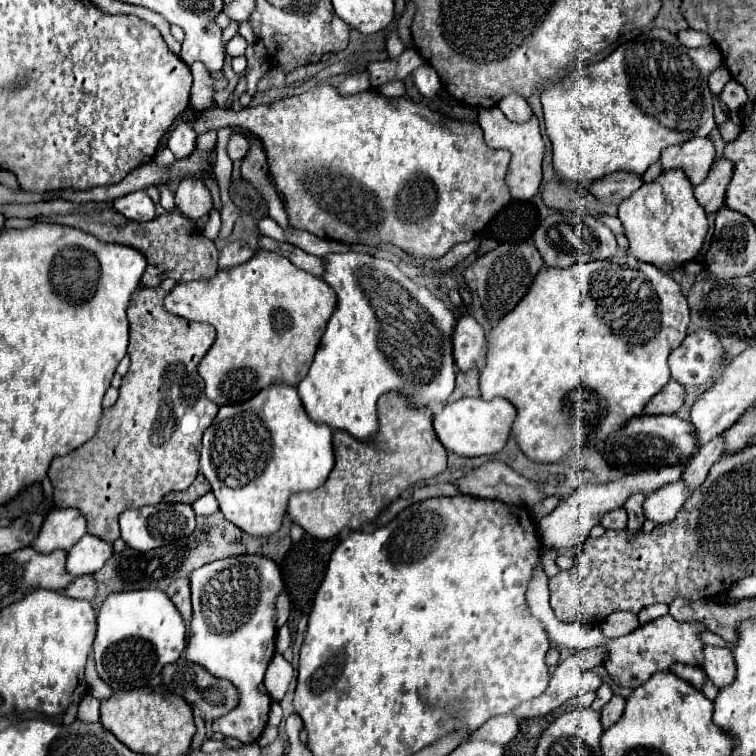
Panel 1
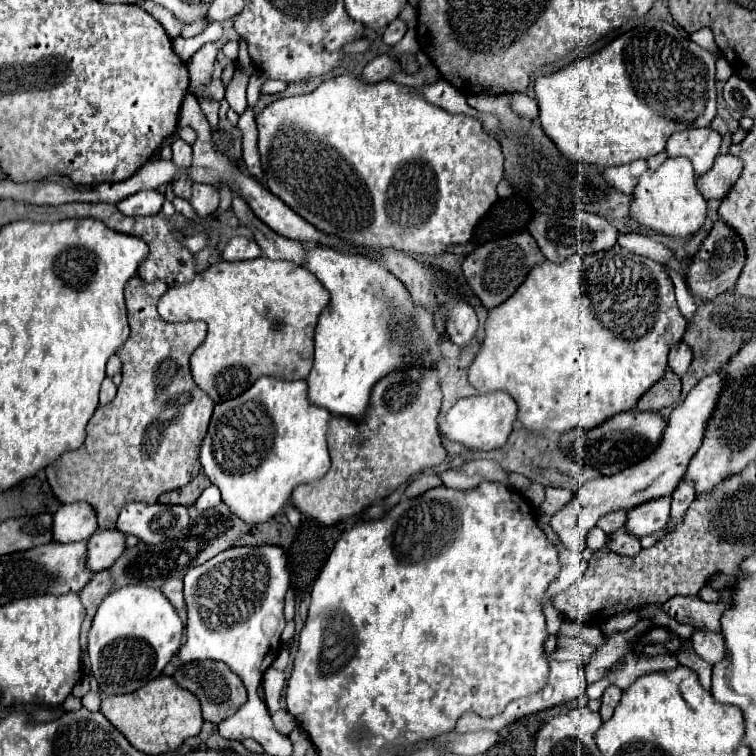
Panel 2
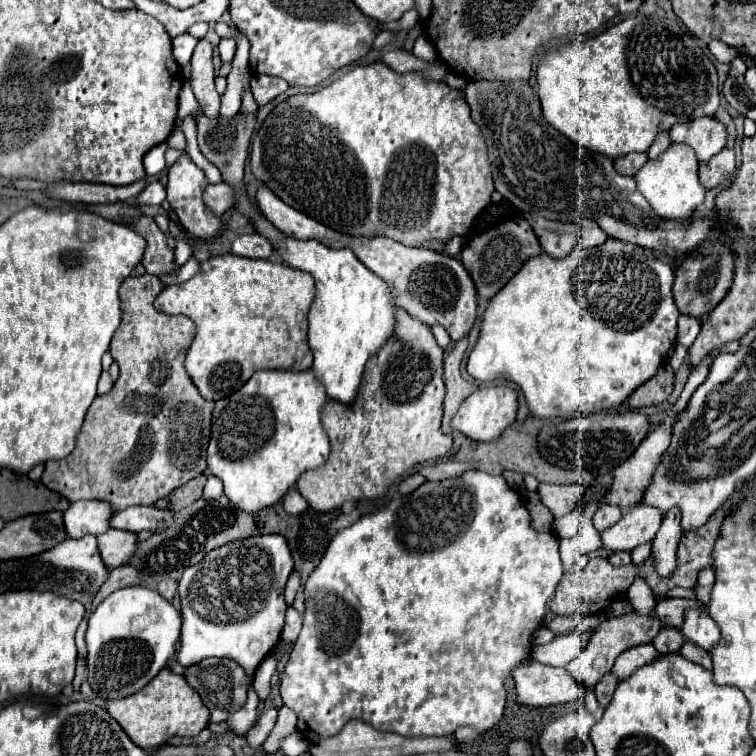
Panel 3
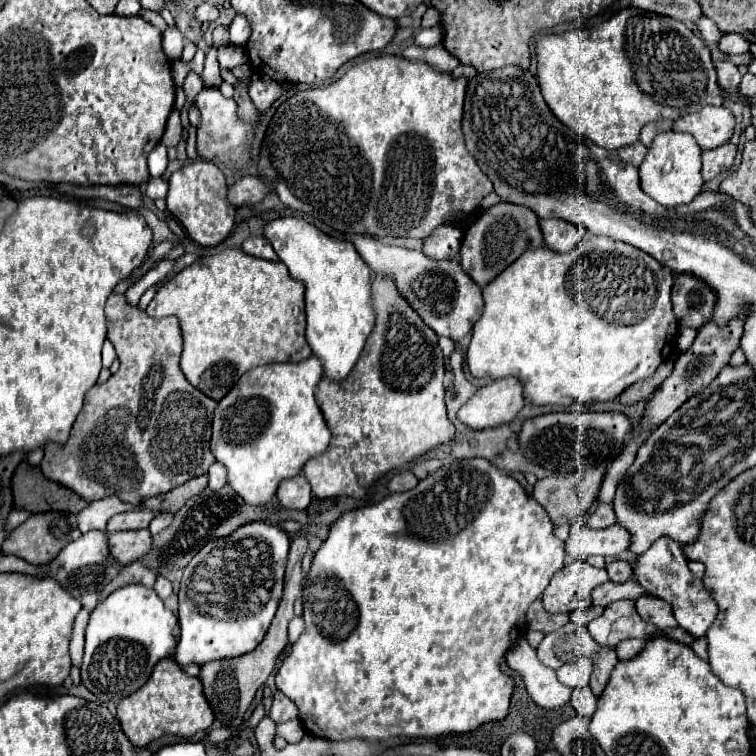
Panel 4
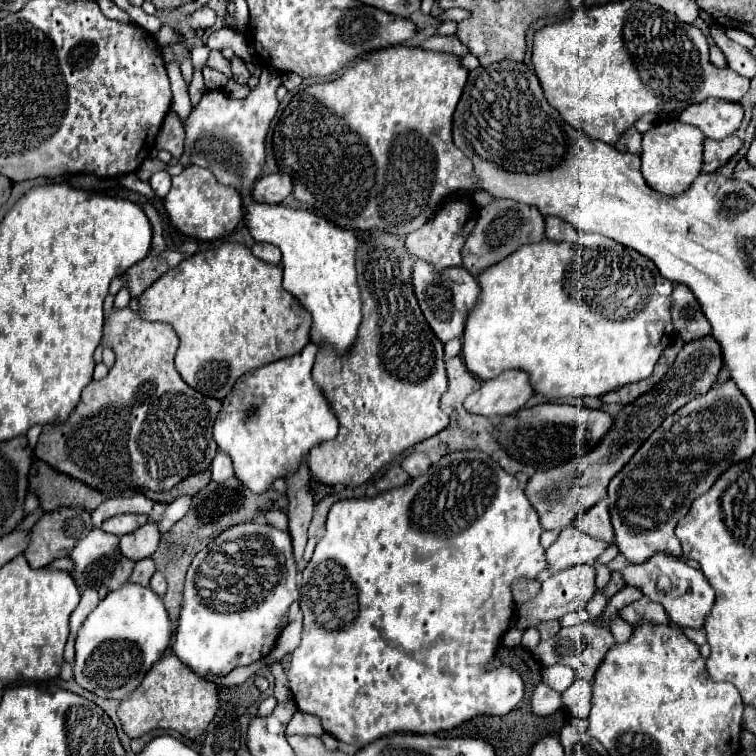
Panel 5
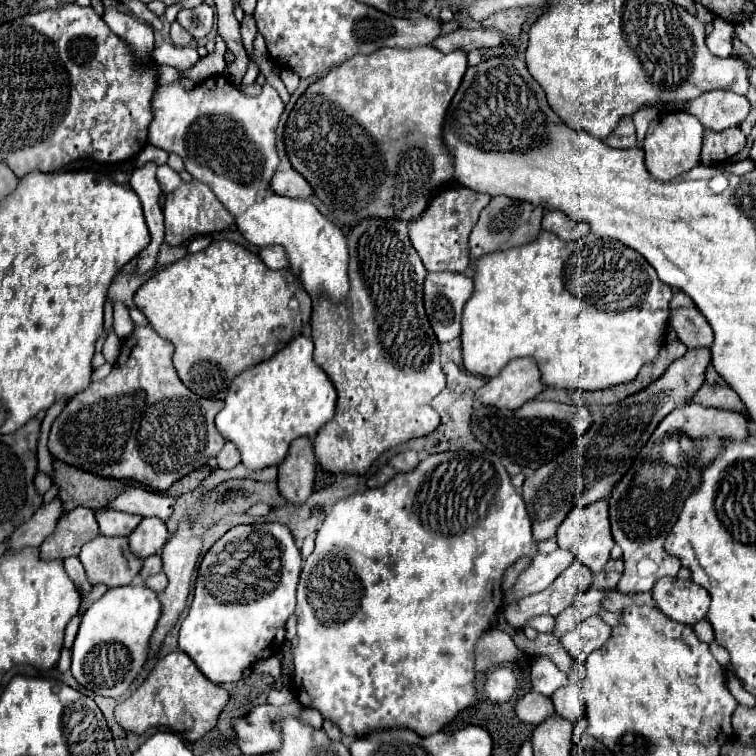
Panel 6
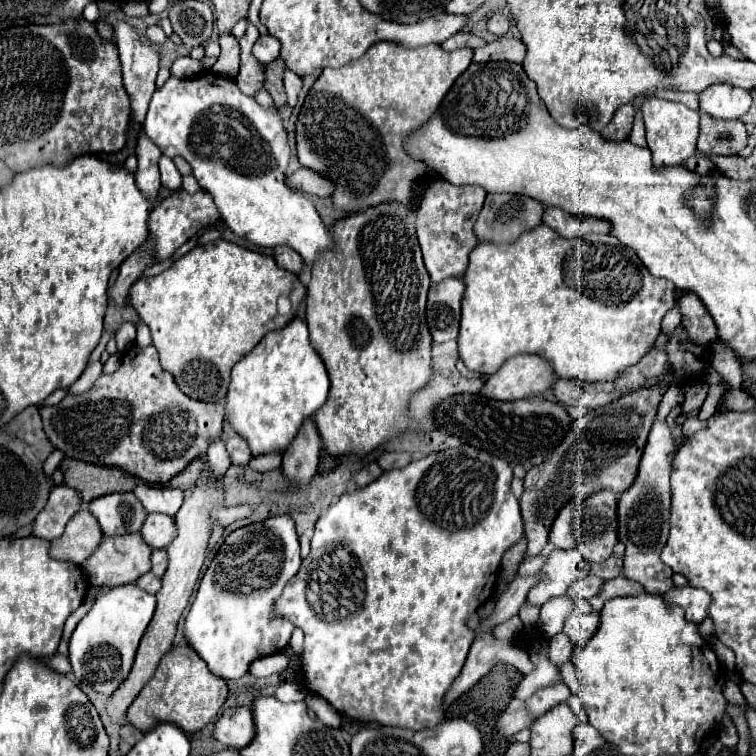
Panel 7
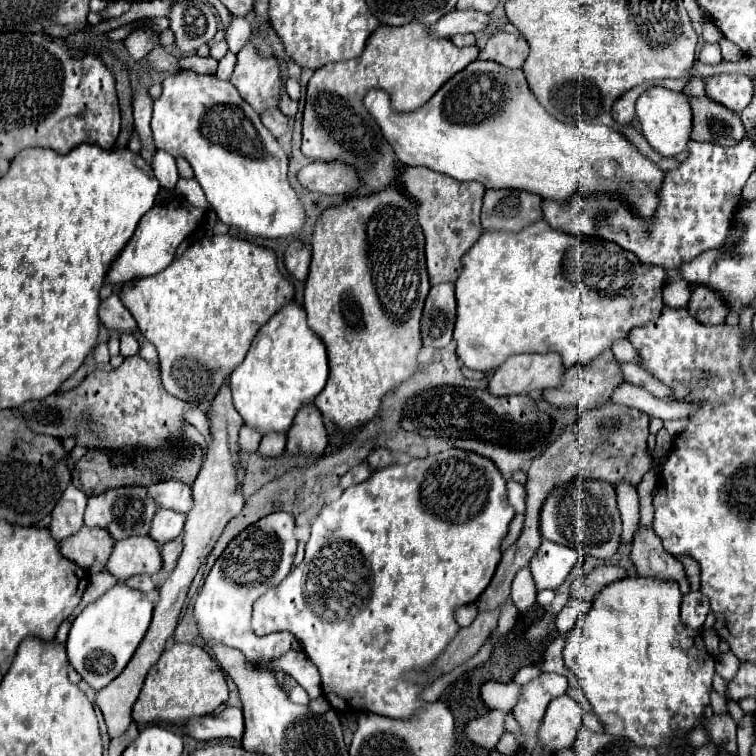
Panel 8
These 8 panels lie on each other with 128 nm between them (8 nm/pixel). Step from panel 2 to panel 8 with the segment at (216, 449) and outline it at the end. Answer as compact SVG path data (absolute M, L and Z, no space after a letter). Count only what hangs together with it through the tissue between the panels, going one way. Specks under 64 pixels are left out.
M294 300L280 308L256 334L252 340L252 346L244 358L244 362L232 372L230 376L230 388L234 398L234 408L244 418L248 426L258 428L262 434L268 432L288 432L292 426L292 420L300 406L314 402L314 398L322 392L328 378L328 354L324 342L312 332L306 324L306 312L304 306L296 304Z

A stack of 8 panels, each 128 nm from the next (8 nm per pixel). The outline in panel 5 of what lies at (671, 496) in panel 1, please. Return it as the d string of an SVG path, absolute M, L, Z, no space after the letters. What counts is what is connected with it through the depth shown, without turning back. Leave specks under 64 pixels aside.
M568 526L564 532L560 532L558 540L546 550L548 558L548 570L546 574L556 574L564 568L576 566L576 564L592 564L608 546L596 538L590 538L582 534L576 526Z

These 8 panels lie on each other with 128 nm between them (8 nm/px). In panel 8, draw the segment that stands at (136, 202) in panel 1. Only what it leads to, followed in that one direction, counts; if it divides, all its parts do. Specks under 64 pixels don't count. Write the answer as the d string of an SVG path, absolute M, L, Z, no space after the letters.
M156 150L154 160L152 160L152 170L154 170L154 176L158 178L160 186L166 190L172 190L180 178L174 158L168 156L164 150Z

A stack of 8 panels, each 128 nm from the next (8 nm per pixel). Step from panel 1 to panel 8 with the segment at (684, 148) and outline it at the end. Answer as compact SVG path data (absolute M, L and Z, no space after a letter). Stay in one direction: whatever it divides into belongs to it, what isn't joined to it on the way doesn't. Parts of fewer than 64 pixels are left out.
M744 74L710 76L706 78L706 94L732 112L742 112L752 100L754 80Z

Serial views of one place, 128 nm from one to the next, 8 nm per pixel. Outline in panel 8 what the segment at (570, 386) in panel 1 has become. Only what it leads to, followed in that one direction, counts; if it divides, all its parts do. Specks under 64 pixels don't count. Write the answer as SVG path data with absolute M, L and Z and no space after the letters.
M538 220L530 226L526 226L524 230L516 232L516 234L508 234L508 232L492 232L486 230L482 232L482 236L478 238L476 246L472 246L472 250L468 250L468 254L464 254L464 262L462 262L462 274L456 280L454 288L456 288L456 302L458 302L458 318L456 318L456 326L454 326L454 340L458 344L456 354L462 360L462 364L466 368L472 370L480 370L480 372L492 372L496 370L508 356L512 354L522 354L522 352L558 352L562 356L562 362L566 368L578 364L578 362L592 362L600 352L604 352L606 348L612 346L614 340L618 338L626 338L632 326L642 326L650 320L656 320L660 316L660 306L664 306L662 302L662 288L666 284L666 272L662 268L644 268L640 264L640 260L634 254L628 254L626 250L622 250L618 244L602 240L598 236L576 236L576 234L564 234L560 230L554 230L548 226L548 222Z

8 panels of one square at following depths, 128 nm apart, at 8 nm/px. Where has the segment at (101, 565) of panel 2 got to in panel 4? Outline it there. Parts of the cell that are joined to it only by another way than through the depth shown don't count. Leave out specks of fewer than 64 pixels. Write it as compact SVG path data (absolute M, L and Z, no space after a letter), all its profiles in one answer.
M132 530L132 532L114 532L108 536L110 554L120 564L130 564L140 560L148 550L152 550L150 530Z

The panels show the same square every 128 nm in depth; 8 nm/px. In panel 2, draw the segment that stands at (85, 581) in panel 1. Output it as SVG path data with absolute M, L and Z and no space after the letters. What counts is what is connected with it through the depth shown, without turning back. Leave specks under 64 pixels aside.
M102 570L102 572L96 572L94 578L88 582L86 590L80 592L80 600L86 608L86 616L92 620L100 602L104 600L104 596L108 596L108 592L112 592L114 586L112 586L112 576L108 574L108 570Z

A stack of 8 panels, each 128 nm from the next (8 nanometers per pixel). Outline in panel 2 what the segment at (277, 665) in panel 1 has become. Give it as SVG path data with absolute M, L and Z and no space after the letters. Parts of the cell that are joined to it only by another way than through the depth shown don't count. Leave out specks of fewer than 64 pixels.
M270 668L266 674L264 674L264 682L262 682L262 688L266 692L266 706L268 706L268 712L274 714L280 706L280 692L284 688L284 682L286 682L286 674L280 672L280 670L274 670Z

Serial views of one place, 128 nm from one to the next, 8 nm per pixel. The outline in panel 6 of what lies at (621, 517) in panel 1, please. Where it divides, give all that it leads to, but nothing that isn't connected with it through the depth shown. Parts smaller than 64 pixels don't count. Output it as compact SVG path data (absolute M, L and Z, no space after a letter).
M600 500L596 504L574 508L560 524L556 532L556 542L560 548L570 550L576 558L580 558L594 574L602 572L610 558L610 550L614 546L614 538L610 532L610 520L608 520L608 500Z

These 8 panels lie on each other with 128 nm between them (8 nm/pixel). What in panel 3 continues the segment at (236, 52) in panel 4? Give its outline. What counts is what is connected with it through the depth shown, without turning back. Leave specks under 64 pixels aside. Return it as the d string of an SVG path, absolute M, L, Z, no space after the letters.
M222 38L218 44L218 52L220 52L222 62L232 62L234 52L236 52L236 42L232 38Z

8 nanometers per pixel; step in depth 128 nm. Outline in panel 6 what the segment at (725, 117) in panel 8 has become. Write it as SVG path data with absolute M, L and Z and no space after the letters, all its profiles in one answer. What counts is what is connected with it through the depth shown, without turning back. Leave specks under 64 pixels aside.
M728 128L722 132L706 130L702 142L702 162L704 166L710 166L712 162L730 160L744 146L746 146L746 136L740 128Z

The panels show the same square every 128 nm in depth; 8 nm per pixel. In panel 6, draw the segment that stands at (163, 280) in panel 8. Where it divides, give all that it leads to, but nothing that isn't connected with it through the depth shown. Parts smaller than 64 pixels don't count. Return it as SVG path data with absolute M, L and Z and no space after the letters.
M228 240L212 242L206 250L188 254L152 274L134 294L134 304L148 318L156 334L174 344L172 364L184 386L212 400L224 400L230 382L242 370L278 352L294 334L302 332L302 326L312 314L312 300L306 290L296 286L296 278L292 278L290 270L270 270L258 254Z

